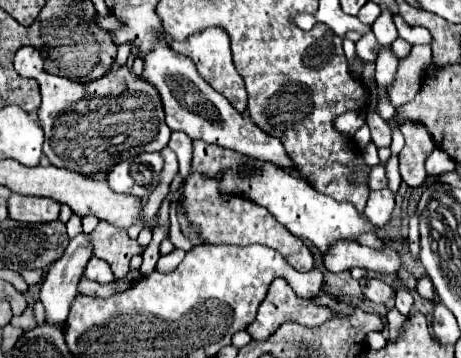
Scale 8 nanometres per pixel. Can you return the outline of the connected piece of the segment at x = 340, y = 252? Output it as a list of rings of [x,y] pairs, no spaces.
[[[351,240],[335,242],[329,250],[329,254],[323,256],[323,264],[331,272],[351,270],[351,268],[363,268],[377,274],[397,274],[403,264],[397,250],[385,248],[385,250],[373,250],[367,246],[361,246]]]

